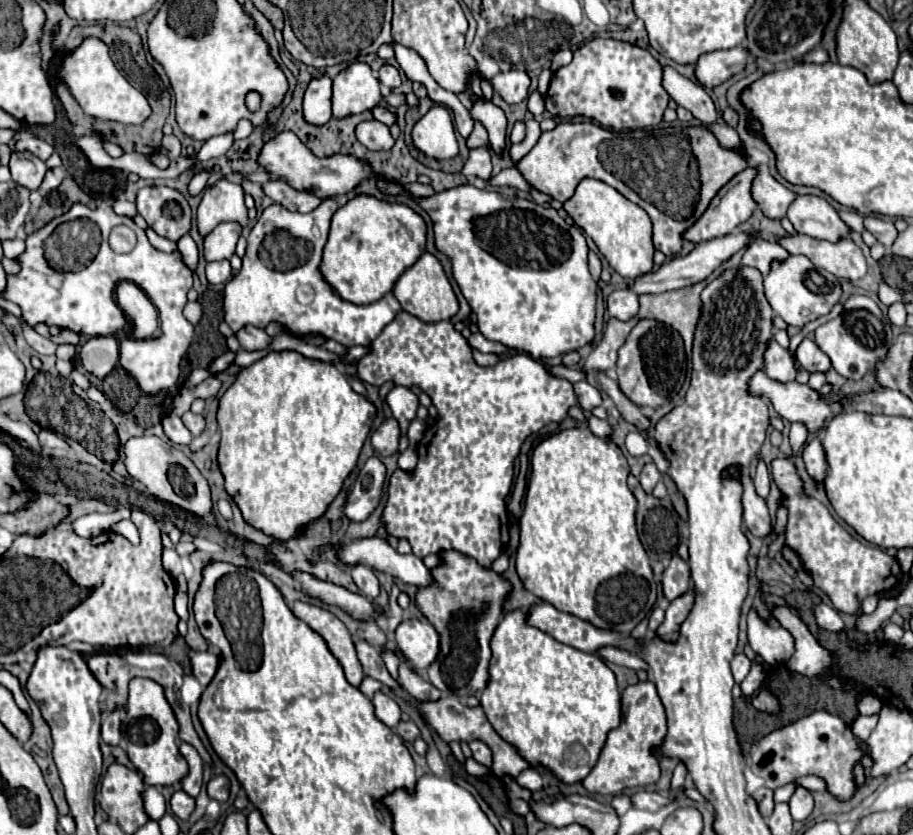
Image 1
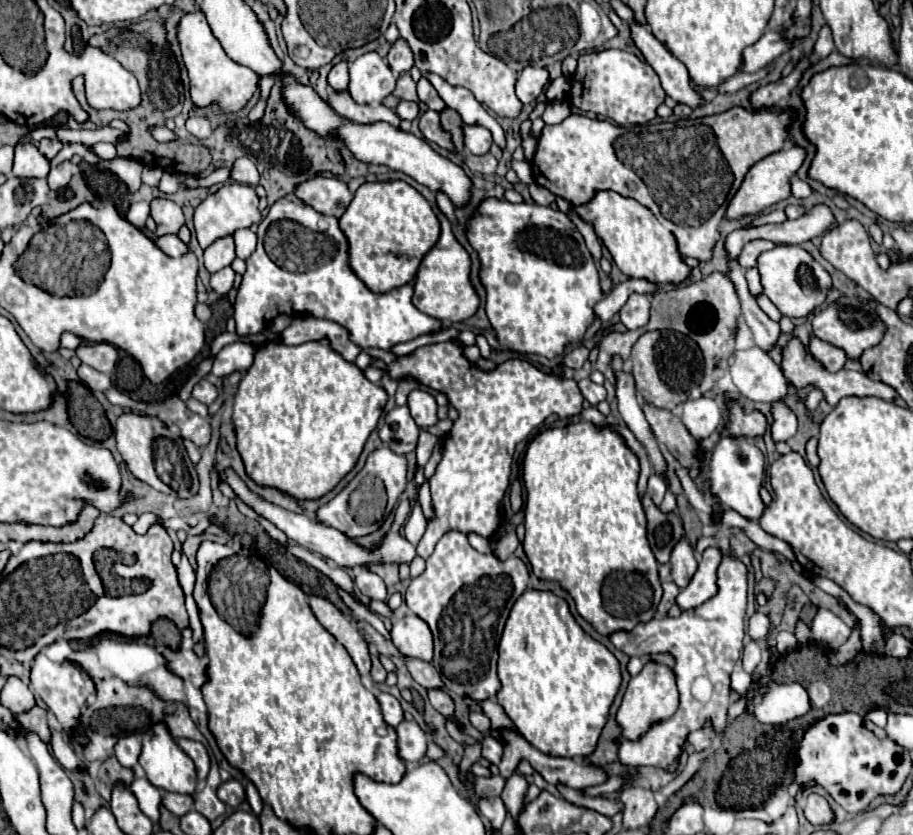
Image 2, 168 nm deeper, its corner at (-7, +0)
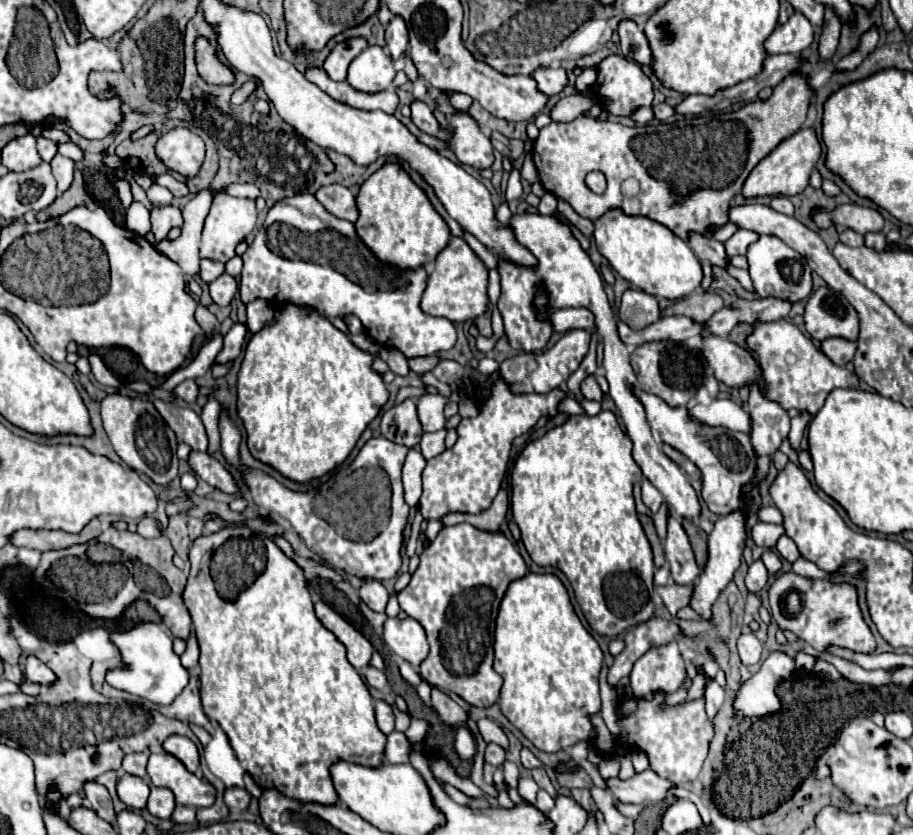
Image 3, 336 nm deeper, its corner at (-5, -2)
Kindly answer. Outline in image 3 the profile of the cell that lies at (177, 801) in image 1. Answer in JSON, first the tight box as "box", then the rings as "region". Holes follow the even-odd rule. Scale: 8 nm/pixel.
{"box":[146,787,176,819],"region":[[[152,787],[152,793],[150,793],[148,805],[146,805],[150,815],[154,815],[158,819],[170,819],[174,813],[174,807],[176,807],[176,797],[170,789]]]}

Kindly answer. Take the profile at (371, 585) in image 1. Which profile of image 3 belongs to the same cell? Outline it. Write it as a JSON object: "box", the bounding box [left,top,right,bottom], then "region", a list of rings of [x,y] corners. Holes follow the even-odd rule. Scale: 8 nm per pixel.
{"box":[358,579,388,611],"region":[[[368,579],[362,583],[362,587],[358,589],[362,601],[374,609],[374,611],[384,611],[388,603],[388,591],[384,589],[384,585],[376,579]]]}

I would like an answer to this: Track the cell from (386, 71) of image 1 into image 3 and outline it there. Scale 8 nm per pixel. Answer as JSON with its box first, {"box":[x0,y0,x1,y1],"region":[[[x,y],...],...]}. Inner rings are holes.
{"box":[386,17,408,61],"region":[[[392,17],[390,25],[386,27],[386,49],[392,61],[398,61],[408,53],[408,29],[400,17]]]}

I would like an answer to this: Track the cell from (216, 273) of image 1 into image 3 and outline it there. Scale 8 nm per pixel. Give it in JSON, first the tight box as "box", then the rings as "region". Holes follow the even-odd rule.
{"box":[210,273,238,307],"region":[[[222,273],[216,281],[210,283],[212,301],[214,301],[216,305],[220,305],[220,307],[230,305],[230,301],[232,301],[232,297],[234,297],[236,291],[238,291],[238,283],[236,283],[236,279],[234,279],[232,275],[228,275],[228,273]]]}

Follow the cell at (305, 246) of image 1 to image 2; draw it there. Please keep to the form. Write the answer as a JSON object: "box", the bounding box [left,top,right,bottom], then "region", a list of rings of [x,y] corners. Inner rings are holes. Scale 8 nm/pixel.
{"box":[234,195,442,349],"region":[[[296,195],[278,199],[258,225],[256,235],[258,247],[246,259],[248,269],[234,303],[236,333],[240,337],[264,331],[280,313],[290,317],[310,313],[318,319],[336,321],[350,331],[352,341],[362,349],[390,349],[398,343],[442,329],[440,319],[424,315],[412,305],[414,283],[406,283],[388,293],[370,291],[362,279],[350,271],[348,239],[338,219],[314,211]]]}

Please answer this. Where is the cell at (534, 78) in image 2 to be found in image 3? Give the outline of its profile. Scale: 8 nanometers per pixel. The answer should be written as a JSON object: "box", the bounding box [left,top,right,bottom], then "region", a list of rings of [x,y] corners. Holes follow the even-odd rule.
{"box":[532,67,568,95],"region":[[[538,67],[532,73],[534,81],[538,83],[538,91],[544,95],[556,95],[560,93],[568,79],[566,79],[566,71],[564,69],[552,69],[552,67]]]}

